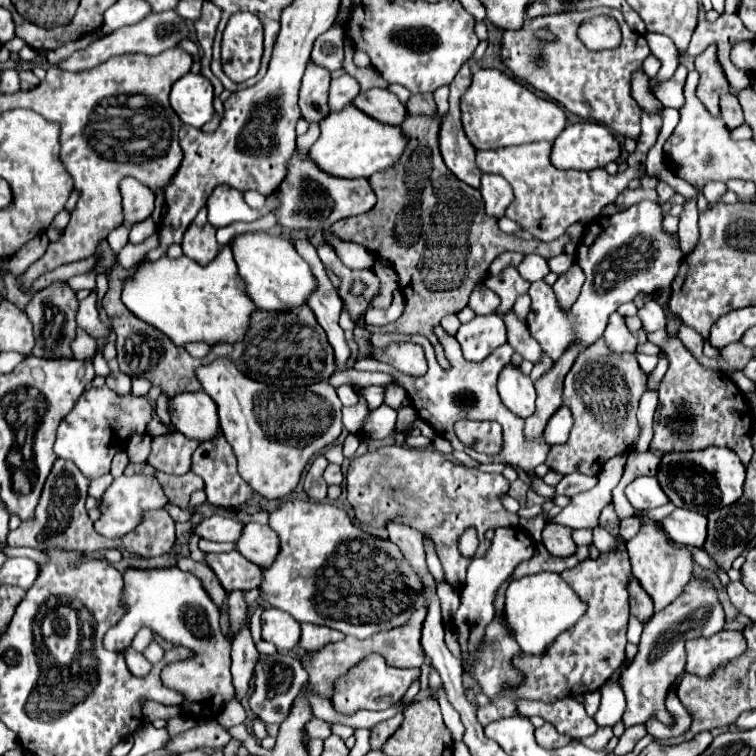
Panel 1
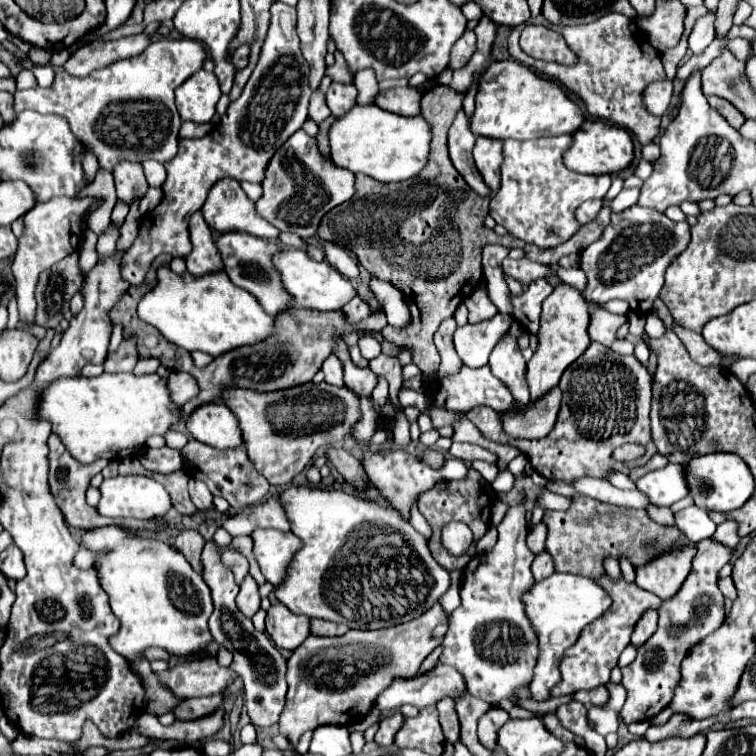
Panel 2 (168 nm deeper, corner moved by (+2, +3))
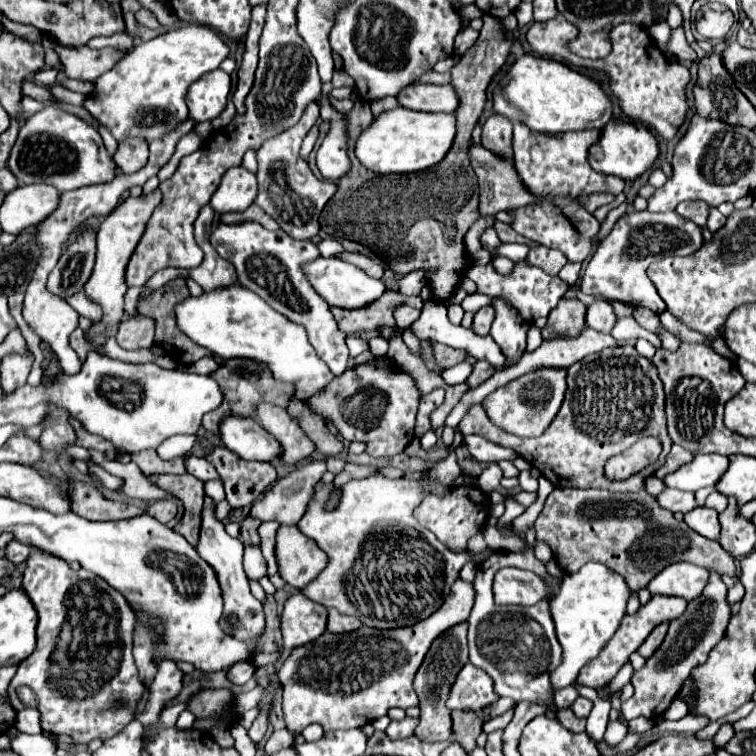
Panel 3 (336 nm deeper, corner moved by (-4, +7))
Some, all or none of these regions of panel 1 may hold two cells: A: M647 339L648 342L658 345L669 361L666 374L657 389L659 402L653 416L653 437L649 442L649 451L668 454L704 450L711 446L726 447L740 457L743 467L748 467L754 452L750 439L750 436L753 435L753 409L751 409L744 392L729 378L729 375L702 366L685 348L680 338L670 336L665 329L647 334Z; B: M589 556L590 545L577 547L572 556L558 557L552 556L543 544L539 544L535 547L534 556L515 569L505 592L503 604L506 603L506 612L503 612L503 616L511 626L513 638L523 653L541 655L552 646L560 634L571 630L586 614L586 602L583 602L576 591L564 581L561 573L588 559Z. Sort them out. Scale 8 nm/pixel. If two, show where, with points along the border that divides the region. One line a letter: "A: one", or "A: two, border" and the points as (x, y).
A: one
B: two, border (560, 573), (542, 570), (510, 580)

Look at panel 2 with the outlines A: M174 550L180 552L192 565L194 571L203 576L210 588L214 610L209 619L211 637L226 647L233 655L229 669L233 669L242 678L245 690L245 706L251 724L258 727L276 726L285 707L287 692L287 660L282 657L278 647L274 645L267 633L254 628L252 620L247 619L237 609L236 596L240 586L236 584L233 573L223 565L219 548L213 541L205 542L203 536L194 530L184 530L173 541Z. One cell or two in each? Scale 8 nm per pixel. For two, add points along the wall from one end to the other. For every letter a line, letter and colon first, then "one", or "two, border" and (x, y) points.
A: two, border (205, 542), (200, 553), (203, 575)

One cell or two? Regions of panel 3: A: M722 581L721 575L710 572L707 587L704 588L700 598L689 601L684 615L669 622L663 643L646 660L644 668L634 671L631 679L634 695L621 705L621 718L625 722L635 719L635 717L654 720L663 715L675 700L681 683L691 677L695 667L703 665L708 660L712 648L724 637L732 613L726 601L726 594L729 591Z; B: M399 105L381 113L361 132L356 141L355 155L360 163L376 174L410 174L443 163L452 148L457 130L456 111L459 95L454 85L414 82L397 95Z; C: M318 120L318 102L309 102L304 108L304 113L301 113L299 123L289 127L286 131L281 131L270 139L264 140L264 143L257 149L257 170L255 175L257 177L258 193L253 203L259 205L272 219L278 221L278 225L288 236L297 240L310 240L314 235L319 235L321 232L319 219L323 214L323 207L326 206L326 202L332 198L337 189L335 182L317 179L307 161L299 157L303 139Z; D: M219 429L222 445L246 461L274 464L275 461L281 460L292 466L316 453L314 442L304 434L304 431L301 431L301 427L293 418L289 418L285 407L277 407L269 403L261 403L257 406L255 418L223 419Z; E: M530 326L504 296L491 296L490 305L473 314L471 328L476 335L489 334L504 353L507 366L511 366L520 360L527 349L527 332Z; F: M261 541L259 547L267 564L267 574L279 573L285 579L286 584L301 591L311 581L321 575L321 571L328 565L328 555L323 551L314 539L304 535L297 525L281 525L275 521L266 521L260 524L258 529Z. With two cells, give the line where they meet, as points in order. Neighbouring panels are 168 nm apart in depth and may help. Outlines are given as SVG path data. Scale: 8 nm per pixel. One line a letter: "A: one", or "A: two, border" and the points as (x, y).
A: one
B: two, border (399, 105), (402, 104), (414, 110), (440, 111), (455, 114)
C: one
D: two, border (256, 418), (281, 446), (281, 459)
E: two, border (489, 305), (494, 312), (489, 334)
F: two, border (281, 525), (276, 531), (274, 545), (274, 556), (279, 572)

